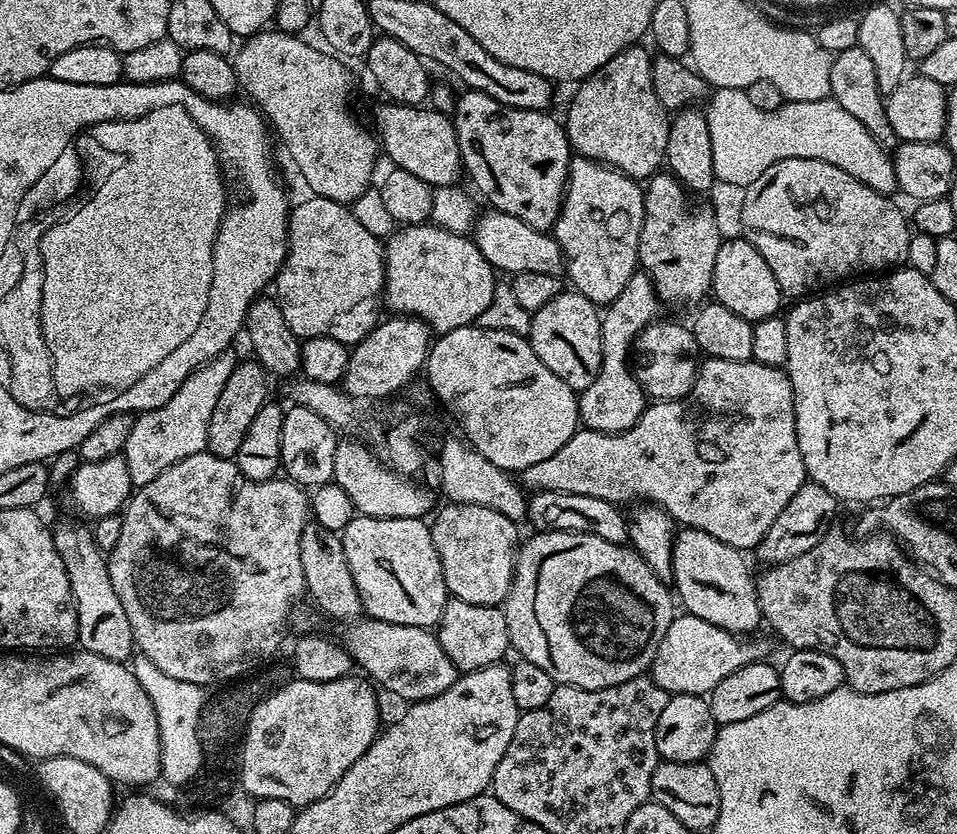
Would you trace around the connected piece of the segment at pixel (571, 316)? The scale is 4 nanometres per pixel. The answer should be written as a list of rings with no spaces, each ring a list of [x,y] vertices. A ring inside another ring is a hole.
[[[561,290],[542,310],[532,313],[532,331],[530,343],[532,348],[570,386],[573,392],[585,392],[598,378],[602,362],[602,338],[600,337],[601,313],[597,305],[591,304],[582,293],[575,290]]]

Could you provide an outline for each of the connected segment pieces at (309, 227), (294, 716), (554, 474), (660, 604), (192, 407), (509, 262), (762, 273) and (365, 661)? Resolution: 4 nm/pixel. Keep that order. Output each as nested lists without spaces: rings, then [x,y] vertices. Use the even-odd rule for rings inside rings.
[[[309,195],[307,199],[302,201],[297,208],[295,205],[288,214],[288,253],[284,259],[284,265],[280,267],[280,273],[278,273],[274,281],[274,289],[276,288],[274,299],[282,310],[282,318],[286,318],[286,326],[290,326],[290,330],[298,338],[309,340],[319,336],[329,336],[338,342],[351,346],[357,344],[362,338],[366,338],[366,334],[370,334],[370,330],[374,330],[381,319],[382,313],[380,313],[380,308],[382,312],[382,297],[384,295],[385,245],[379,237],[370,234],[362,226],[362,223],[358,222],[351,207],[334,202],[331,196]]]
[[[353,674],[338,678],[334,682],[310,682],[309,680],[293,678],[288,684],[283,684],[280,688],[268,693],[265,699],[253,710],[253,714],[249,719],[247,732],[243,738],[242,751],[238,756],[238,766],[240,764],[238,780],[243,789],[256,800],[281,800],[292,805],[297,810],[305,808],[308,804],[313,804],[315,800],[320,800],[323,796],[327,796],[331,792],[332,787],[340,781],[342,774],[346,774],[346,770],[350,770],[350,766],[354,766],[354,762],[358,762],[358,758],[362,758],[362,754],[366,754],[368,747],[376,741],[377,736],[382,731],[380,704],[376,701],[375,691],[377,692],[377,689],[367,679]]]
[[[722,358],[705,359],[697,367],[696,381],[690,395],[683,396],[680,400],[657,400],[649,403],[640,416],[639,422],[625,432],[577,430],[570,438],[570,442],[566,442],[566,446],[562,446],[562,450],[558,450],[558,454],[550,454],[550,458],[545,458],[543,462],[538,462],[534,466],[526,466],[526,470],[519,473],[518,480],[525,489],[532,488],[533,493],[582,494],[590,498],[602,498],[617,506],[625,506],[624,504],[630,503],[631,500],[647,502],[649,505],[656,505],[665,514],[672,517],[677,525],[685,528],[697,528],[718,538],[718,542],[726,542],[741,550],[755,549],[760,539],[766,534],[766,530],[770,530],[770,526],[774,526],[774,518],[778,518],[778,514],[782,514],[786,502],[790,502],[790,498],[794,498],[794,494],[798,494],[798,490],[806,483],[802,454],[798,450],[794,394],[790,386],[790,378],[783,367],[771,368],[765,364],[759,364],[754,359],[742,362],[730,362]]]
[[[536,532],[525,544],[523,541],[519,545],[516,554],[516,569],[512,572],[512,585],[508,591],[508,597],[503,602],[502,611],[506,618],[509,645],[514,652],[517,652],[515,655],[519,659],[534,662],[534,666],[546,670],[546,674],[550,674],[550,678],[558,686],[565,684],[597,692],[606,686],[618,686],[622,682],[630,682],[634,678],[645,675],[651,669],[654,658],[658,654],[658,646],[666,630],[670,630],[670,622],[674,615],[672,600],[674,604],[674,596],[669,585],[661,577],[656,576],[647,561],[628,544],[606,542],[606,538],[598,538],[593,532]]]
[[[227,351],[214,357],[211,362],[188,375],[186,382],[178,386],[178,394],[174,394],[174,398],[170,398],[166,406],[136,416],[134,430],[130,430],[130,438],[126,438],[122,453],[126,467],[130,469],[133,485],[154,482],[154,478],[158,478],[162,470],[182,462],[182,458],[190,458],[190,454],[198,454],[207,449],[210,414],[214,414],[218,394],[222,394],[226,378],[230,378],[238,363],[237,357],[232,355],[231,351]]]
[[[495,210],[487,211],[484,213],[481,211],[475,217],[474,239],[478,250],[482,250],[486,262],[490,262],[497,273],[525,272],[526,274],[560,276],[565,271],[564,255],[555,235],[534,230],[534,226],[526,226],[526,222],[522,222],[522,218],[514,214]]]
[[[743,238],[725,239],[721,243],[718,259],[714,261],[710,292],[715,303],[726,306],[726,310],[734,310],[734,314],[753,322],[770,318],[781,311],[782,293],[774,278],[774,270],[766,266],[766,258],[754,250],[752,243]]]
[[[371,618],[357,619],[345,628],[348,629],[344,632],[342,643],[344,649],[351,654],[355,667],[381,689],[384,687],[386,691],[408,700],[404,702],[434,698],[450,690],[456,681],[458,670],[454,662],[450,662],[446,650],[442,650],[435,631]]]

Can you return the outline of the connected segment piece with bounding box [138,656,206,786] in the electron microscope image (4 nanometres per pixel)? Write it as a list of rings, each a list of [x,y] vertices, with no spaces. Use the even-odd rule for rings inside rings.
[[[140,656],[138,667],[140,684],[148,692],[152,705],[156,708],[156,717],[160,719],[160,738],[162,755],[160,770],[163,779],[177,786],[183,786],[187,780],[195,781],[201,775],[205,763],[205,752],[200,748],[199,722],[203,714],[206,692],[201,685],[190,682],[178,682],[170,674],[162,674],[150,658]]]

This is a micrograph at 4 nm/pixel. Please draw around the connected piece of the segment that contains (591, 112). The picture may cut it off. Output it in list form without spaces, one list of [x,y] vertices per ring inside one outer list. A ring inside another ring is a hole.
[[[633,46],[614,54],[606,66],[579,81],[576,93],[568,104],[566,131],[568,143],[575,155],[588,160],[603,162],[609,168],[617,168],[622,174],[637,182],[647,181],[657,175],[665,163],[666,138],[668,137],[669,113],[658,102],[652,85],[652,56],[644,46]]]

